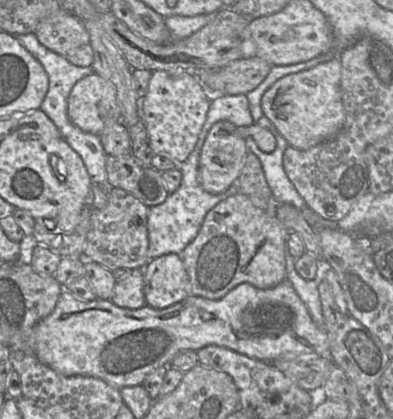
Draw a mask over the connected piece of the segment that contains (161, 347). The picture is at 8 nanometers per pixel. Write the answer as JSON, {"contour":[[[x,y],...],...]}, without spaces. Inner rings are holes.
{"contour":[[[286,279],[270,289],[258,289],[250,283],[241,283],[218,300],[189,295],[163,309],[149,305],[139,309],[122,308],[110,299],[85,301],[63,288],[53,312],[30,330],[30,345],[40,362],[57,373],[67,377],[96,377],[118,390],[141,385],[149,373],[162,366],[169,366],[179,352],[197,351],[207,345],[226,347],[267,362],[282,355],[328,355],[330,346],[327,332],[313,322],[307,307]]]}

